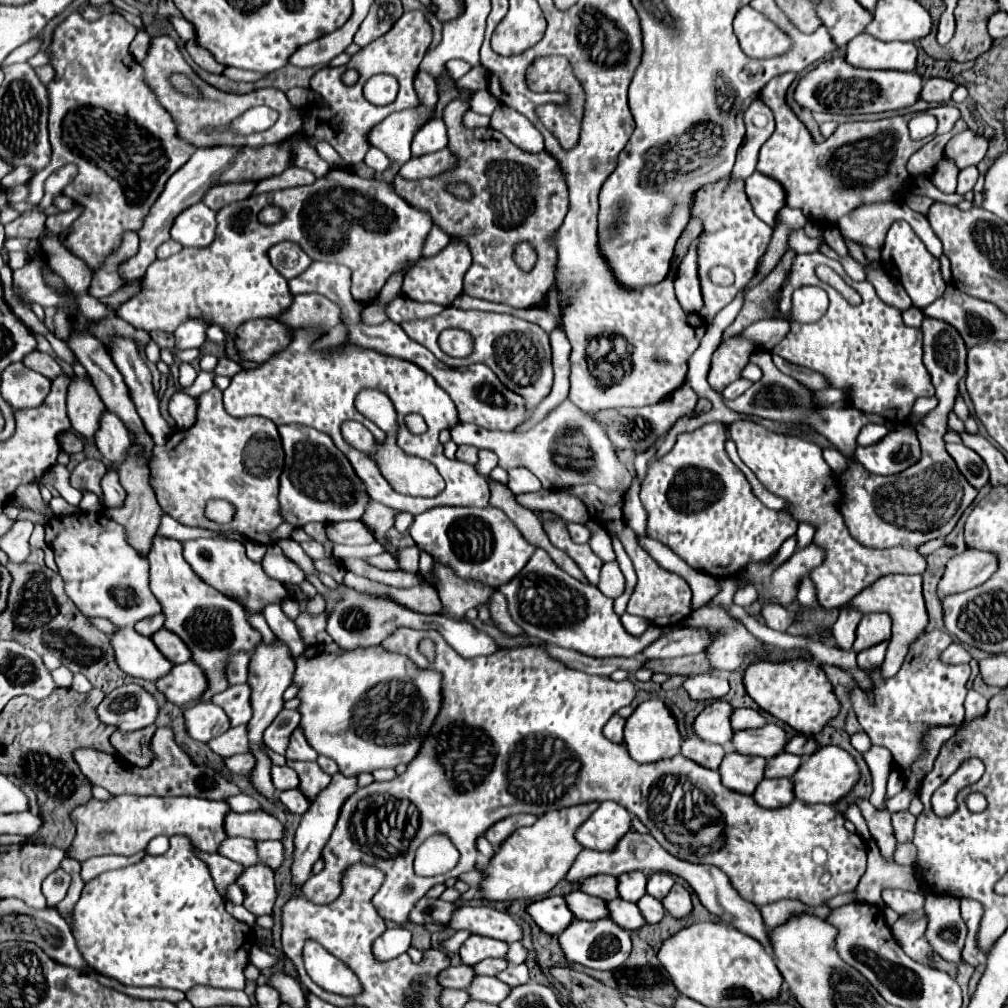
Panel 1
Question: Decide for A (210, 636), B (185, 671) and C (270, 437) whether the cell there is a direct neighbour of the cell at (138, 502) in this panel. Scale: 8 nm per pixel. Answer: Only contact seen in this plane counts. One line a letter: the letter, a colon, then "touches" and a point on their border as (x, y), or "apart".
A: touches (150, 543)
B: apart
C: touches (152, 488)

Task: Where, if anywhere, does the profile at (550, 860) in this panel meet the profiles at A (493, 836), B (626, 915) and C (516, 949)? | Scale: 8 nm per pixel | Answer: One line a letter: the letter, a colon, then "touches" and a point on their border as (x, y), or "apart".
A: touches (514, 831)
B: apart
C: apart

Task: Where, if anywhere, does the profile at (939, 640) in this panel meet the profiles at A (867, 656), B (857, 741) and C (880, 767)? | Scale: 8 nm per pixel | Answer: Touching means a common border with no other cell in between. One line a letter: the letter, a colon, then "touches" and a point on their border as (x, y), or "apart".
A: touches (872, 668)
B: touches (867, 735)
C: touches (885, 748)

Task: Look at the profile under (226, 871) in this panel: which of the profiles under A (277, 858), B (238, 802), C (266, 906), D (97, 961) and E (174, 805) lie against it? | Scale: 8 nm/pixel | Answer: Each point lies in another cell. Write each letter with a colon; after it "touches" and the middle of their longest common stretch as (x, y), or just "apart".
A: apart
B: apart
C: touches (239, 876)
D: touches (211, 875)
E: touches (208, 852)

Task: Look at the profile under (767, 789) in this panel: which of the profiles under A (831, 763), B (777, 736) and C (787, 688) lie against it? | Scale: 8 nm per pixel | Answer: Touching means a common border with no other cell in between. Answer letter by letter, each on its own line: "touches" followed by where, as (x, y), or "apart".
A: touches (793, 787)
B: apart
C: apart

